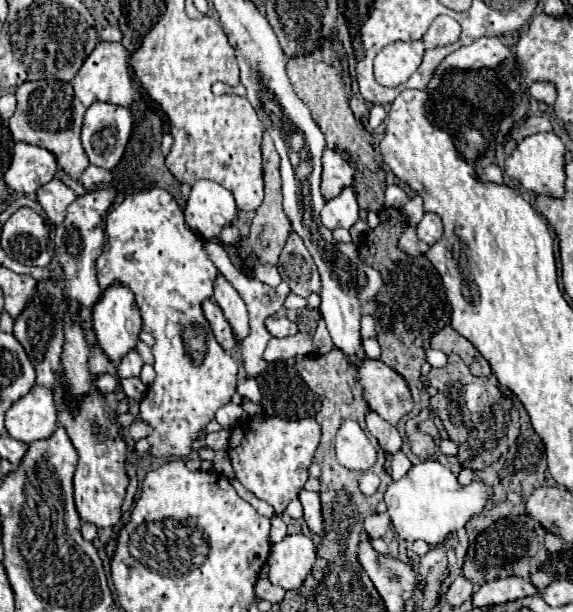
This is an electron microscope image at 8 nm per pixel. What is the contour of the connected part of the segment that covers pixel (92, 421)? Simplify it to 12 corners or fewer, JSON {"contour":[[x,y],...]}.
{"contour":[[96,388],[68,412],[54,400],[80,462],[74,498],[84,522],[116,526],[128,488],[118,388]]}

